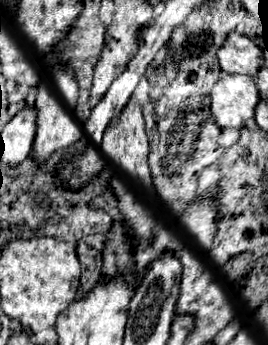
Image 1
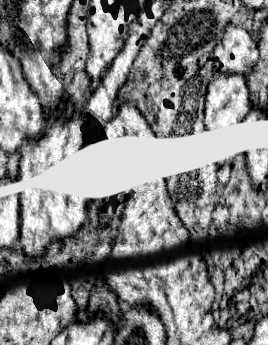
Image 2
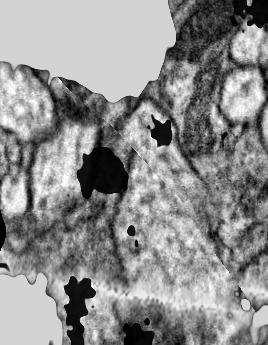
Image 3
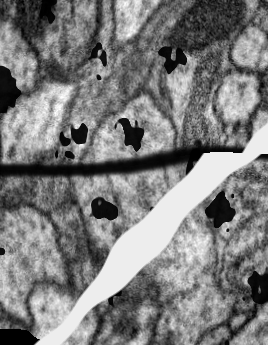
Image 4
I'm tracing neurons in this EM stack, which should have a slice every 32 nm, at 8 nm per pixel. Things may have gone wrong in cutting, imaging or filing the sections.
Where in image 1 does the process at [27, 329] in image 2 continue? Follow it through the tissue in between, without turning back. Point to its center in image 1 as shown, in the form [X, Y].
[38, 278]

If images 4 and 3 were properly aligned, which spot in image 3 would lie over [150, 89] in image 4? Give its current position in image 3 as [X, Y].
[150, 96]

